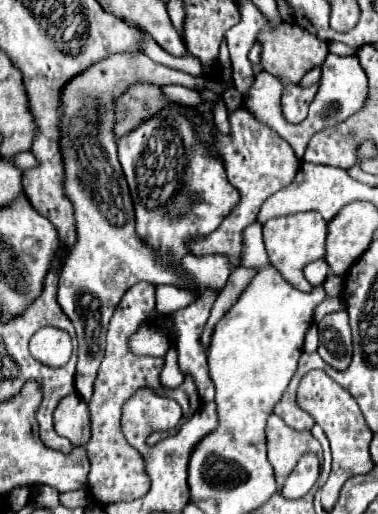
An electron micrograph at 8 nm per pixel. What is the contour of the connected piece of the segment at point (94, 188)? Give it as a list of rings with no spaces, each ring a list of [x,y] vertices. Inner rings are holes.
[[[118,52],[110,54],[100,64],[92,64],[82,74],[74,76],[70,82],[66,82],[60,90],[60,150],[62,150],[62,164],[64,164],[64,190],[68,200],[74,206],[74,222],[76,222],[76,244],[68,248],[68,254],[64,258],[60,280],[58,280],[58,294],[56,300],[64,314],[72,320],[76,334],[78,334],[78,366],[76,366],[76,390],[80,396],[88,402],[92,396],[92,384],[96,380],[98,366],[102,362],[104,350],[106,350],[106,328],[108,320],[114,314],[120,298],[124,292],[134,286],[136,282],[150,282],[150,284],[174,284],[180,286],[180,276],[172,268],[164,268],[160,262],[156,262],[154,252],[144,244],[144,240],[138,240],[134,232],[134,208],[132,198],[128,192],[128,184],[124,178],[124,172],[120,168],[120,162],[116,158],[116,138],[114,138],[114,124],[116,124],[116,100],[124,96],[134,84],[150,84],[150,86],[164,86],[164,84],[182,84],[186,88],[210,88],[218,94],[224,92],[224,82],[218,76],[218,80],[206,80],[206,78],[194,78],[186,72],[178,72],[172,68],[166,68],[162,64],[156,64],[142,52]]]

